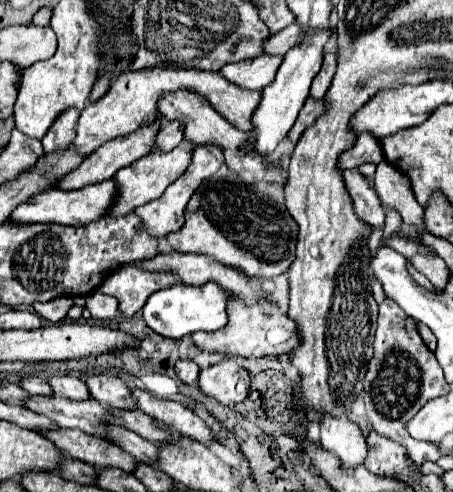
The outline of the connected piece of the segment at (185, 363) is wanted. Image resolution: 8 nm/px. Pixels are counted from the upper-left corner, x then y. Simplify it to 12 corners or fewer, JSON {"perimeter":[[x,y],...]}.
{"perimeter":[[179,360],[175,372],[181,382],[195,384],[199,366],[193,360]]}

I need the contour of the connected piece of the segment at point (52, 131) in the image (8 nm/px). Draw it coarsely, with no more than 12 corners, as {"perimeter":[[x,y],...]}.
{"perimeter":[[77,108],[57,116],[41,140],[45,152],[75,140]]}

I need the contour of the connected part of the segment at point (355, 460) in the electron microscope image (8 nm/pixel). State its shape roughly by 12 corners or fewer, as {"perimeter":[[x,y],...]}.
{"perimeter":[[323,416],[321,444],[343,468],[361,466],[367,442],[355,422]]}

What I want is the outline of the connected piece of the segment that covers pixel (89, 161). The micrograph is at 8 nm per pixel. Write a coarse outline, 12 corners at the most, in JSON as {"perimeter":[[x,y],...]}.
{"perimeter":[[159,124],[99,146],[57,182],[77,190],[109,180],[151,152]]}

